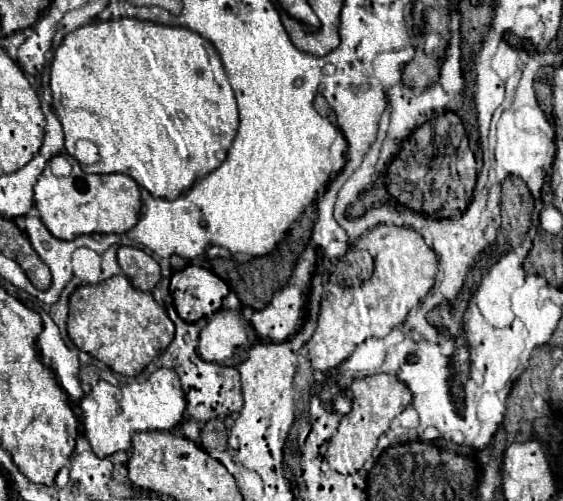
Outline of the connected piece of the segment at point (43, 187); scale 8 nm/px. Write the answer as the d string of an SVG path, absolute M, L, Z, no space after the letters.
M45 168L43 176L35 182L33 196L41 224L59 240L73 240L83 234L125 234L139 222L139 192L127 174L57 178Z

